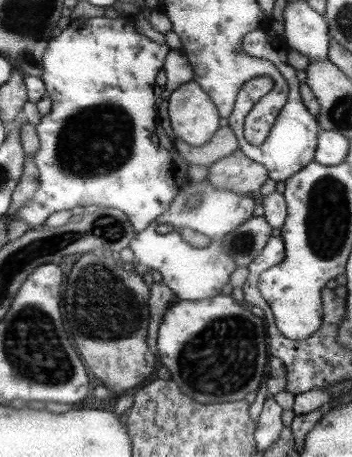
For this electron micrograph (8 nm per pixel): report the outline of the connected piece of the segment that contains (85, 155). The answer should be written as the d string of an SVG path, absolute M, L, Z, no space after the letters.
M101 16L88 19L73 19L70 25L62 31L62 33L55 37L50 44L50 48L46 52L46 74L44 74L44 81L47 83L47 89L49 95L53 100L53 107L51 112L45 116L42 123L38 126L40 131L40 137L42 137L42 148L38 152L37 163L41 169L42 186L38 190L36 197L32 201L28 202L28 205L18 210L18 219L26 221L32 230L38 227L43 227L48 219L60 211L72 211L76 207L88 207L93 205L95 208L99 206L112 207L114 209L121 209L126 213L130 223L133 225L135 233L143 232L146 227L157 223L158 217L160 217L170 206L172 201L175 201L176 194L180 193L180 190L190 183L190 176L188 176L188 164L182 160L182 156L178 153L178 150L166 151L162 147L158 147L156 143L152 143L152 131L154 131L154 119L156 119L156 113L154 113L154 79L158 75L158 71L162 69L164 65L164 59L166 59L166 53L168 53L168 45L158 45L154 41L150 41L148 37L140 35L134 27L134 19L132 17L122 17L112 19L110 17Z

